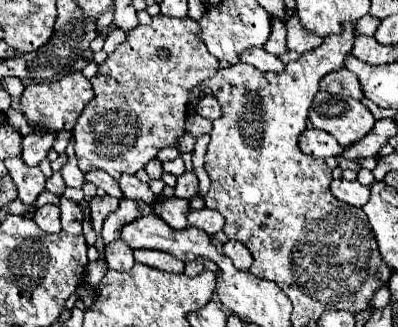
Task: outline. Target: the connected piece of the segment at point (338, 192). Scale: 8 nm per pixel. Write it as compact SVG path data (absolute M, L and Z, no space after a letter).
M344 178L332 180L330 190L332 190L332 194L334 194L340 202L346 202L346 204L358 206L358 208L362 208L362 206L368 202L368 198L370 198L368 186L362 186L358 180L356 180L356 182L348 182L348 180L344 180Z

